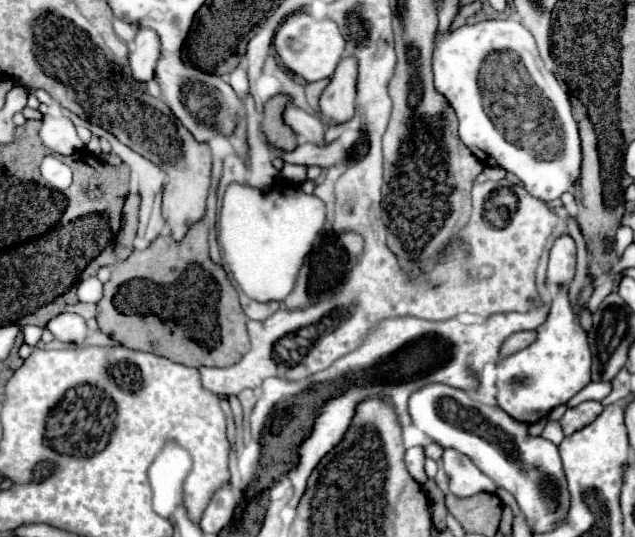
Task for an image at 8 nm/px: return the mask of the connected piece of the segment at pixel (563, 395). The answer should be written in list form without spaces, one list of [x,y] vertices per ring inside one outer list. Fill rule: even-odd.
[[[567,286],[557,288],[557,294],[553,296],[553,302],[551,302],[549,316],[537,328],[537,334],[539,334],[537,342],[533,342],[529,348],[521,350],[521,352],[515,352],[511,356],[505,356],[497,362],[497,390],[499,390],[497,404],[509,416],[513,416],[521,422],[527,422],[527,424],[537,422],[541,416],[545,416],[555,406],[573,398],[579,390],[583,390],[591,382],[591,350],[589,350],[589,344],[587,344],[587,334],[573,316],[573,308],[571,308],[569,296],[567,296]]]

